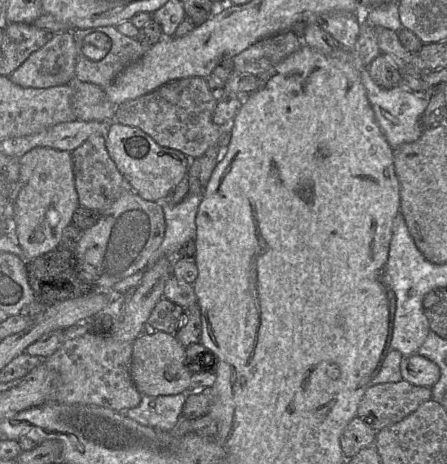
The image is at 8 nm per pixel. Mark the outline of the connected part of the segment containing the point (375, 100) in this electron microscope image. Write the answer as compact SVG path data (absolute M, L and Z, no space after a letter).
M368 67L362 70L361 79L376 121L389 145L394 149L402 144L418 140L423 132L420 117L429 105L429 97L414 93L403 85L393 89L381 88L372 79Z

